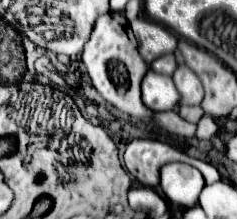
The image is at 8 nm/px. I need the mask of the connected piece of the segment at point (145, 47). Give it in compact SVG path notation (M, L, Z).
M135 19L131 29L139 41L139 53L145 63L155 61L161 55L173 53L177 47L177 37L163 25L149 19Z

